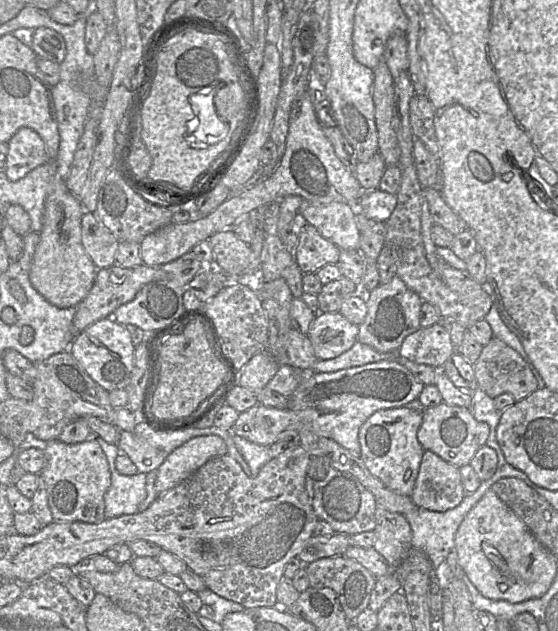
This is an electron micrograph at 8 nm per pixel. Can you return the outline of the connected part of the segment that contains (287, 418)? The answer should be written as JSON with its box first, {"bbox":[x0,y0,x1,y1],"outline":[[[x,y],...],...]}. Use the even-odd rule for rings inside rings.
{"bbox":[231,354,425,457],"outline":[[[395,354],[395,359],[386,359],[379,362],[373,362],[370,364],[357,366],[357,367],[351,367],[348,369],[342,369],[336,372],[327,372],[327,373],[316,373],[312,372],[309,373],[302,382],[297,386],[293,394],[288,398],[288,407],[285,409],[277,409],[272,407],[264,406],[261,403],[256,404],[255,406],[249,408],[248,410],[245,410],[241,413],[239,413],[239,416],[235,423],[233,424],[231,428],[231,432],[234,435],[241,436],[250,442],[263,445],[263,446],[270,446],[274,442],[276,442],[279,434],[285,430],[309,430],[310,432],[314,433],[315,435],[326,437],[329,439],[334,440],[336,443],[338,443],[343,448],[347,449],[356,457],[360,457],[360,444],[358,440],[358,434],[359,429],[361,425],[375,412],[383,409],[389,409],[389,408],[396,408],[396,407],[402,407],[407,405],[408,403],[412,402],[413,400],[418,399],[419,394],[423,390],[425,385],[423,385],[419,380],[417,380],[414,375],[403,365],[401,365],[397,361],[397,355]]]}

